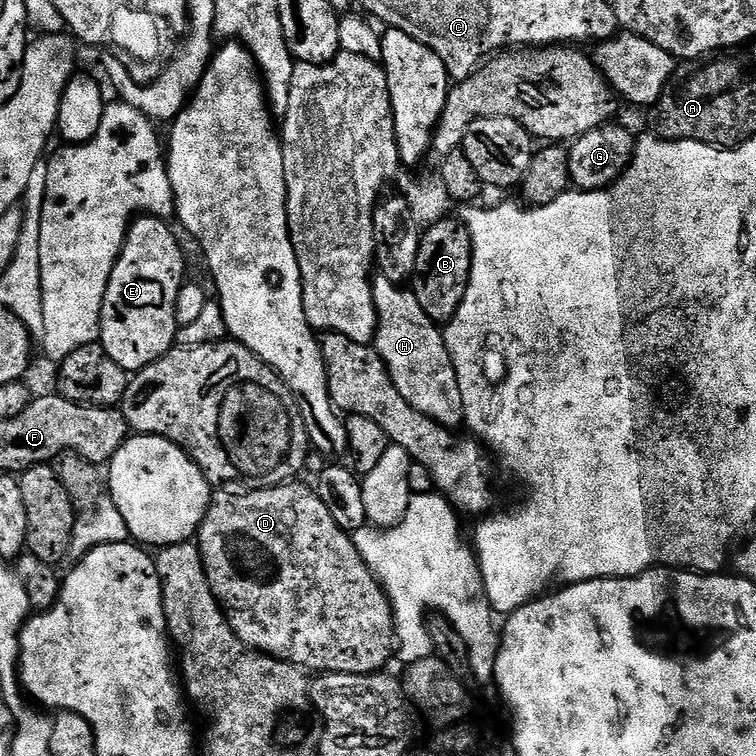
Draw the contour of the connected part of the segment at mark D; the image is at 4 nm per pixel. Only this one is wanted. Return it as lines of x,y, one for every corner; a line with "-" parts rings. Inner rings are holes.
289,482
279,484
273,488
249,487
248,492
228,492
232,490
213,491
212,501
200,524
200,530
196,533
194,540
202,554
204,569
208,575
210,586
214,590
216,599
220,601
234,634
257,652
265,652
267,656
273,656
279,660
285,660
291,664
307,670
312,674
339,674
341,676
370,676
379,673
388,664
388,659
393,659
396,650
396,619
392,613
392,603
388,595
384,593
380,579
366,566
362,554
358,554
356,541
349,533
340,529
338,522
330,518
330,510
326,510
326,502
317,494
315,487
308,488
301,482

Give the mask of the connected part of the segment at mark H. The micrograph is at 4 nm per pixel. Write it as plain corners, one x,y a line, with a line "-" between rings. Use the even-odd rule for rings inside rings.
377,275
372,281
372,293
376,307
374,347
388,367
394,386
398,386
398,394
414,410
422,410
422,414
434,418
434,422
459,429
464,424
462,390
458,390
458,374
454,362
450,362
441,325
427,316
411,290
390,282
390,278

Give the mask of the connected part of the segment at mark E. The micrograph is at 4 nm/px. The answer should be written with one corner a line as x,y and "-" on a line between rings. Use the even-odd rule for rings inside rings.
137,218
132,221
124,237
124,245
110,274
110,282
104,287
104,305
100,315
100,338
98,343
114,358
114,362
124,365
130,374
140,371
145,364
152,364
156,357
163,356
174,344
174,309
182,287
180,280
180,244
172,237
172,232
164,228
160,218

